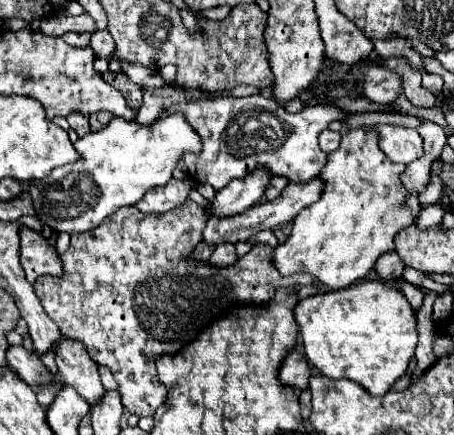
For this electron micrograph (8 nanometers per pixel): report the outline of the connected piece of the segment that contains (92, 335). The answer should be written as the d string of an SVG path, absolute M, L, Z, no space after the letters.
M185 200L179 208L175 210L169 210L165 214L143 214L139 212L135 206L123 206L119 208L115 214L107 216L97 228L93 230L87 230L87 232L81 232L81 234L71 234L71 246L65 254L61 254L61 264L63 264L63 276L57 280L55 276L41 276L35 280L33 288L35 288L35 294L37 298L41 300L41 306L43 310L47 312L47 316L59 326L59 330L69 336L71 340L81 340L83 346L87 348L89 356L97 362L97 364L103 364L107 366L117 384L119 384L119 394L121 394L121 402L123 406L135 414L135 416L153 416L155 410L167 400L168 389L157 378L157 370L155 370L155 360L167 352L167 354L175 354L179 352L185 344L189 344L213 318L221 316L223 312L227 312L229 308L233 308L235 304L267 304L273 294L275 294L275 288L279 284L285 284L281 282L281 276L277 276L275 272L275 266L271 262L271 252L273 248L271 246L265 246L265 244L257 244L253 246L253 250L245 256L241 256L233 266L227 266L227 268L213 268L213 266L207 266L207 262L195 262L195 260L187 260L187 254L191 254L191 250L201 242L201 234L203 234L203 228L205 228L205 222L207 222L209 216L205 212L204 208L201 208L199 204L193 202L193 200Z

